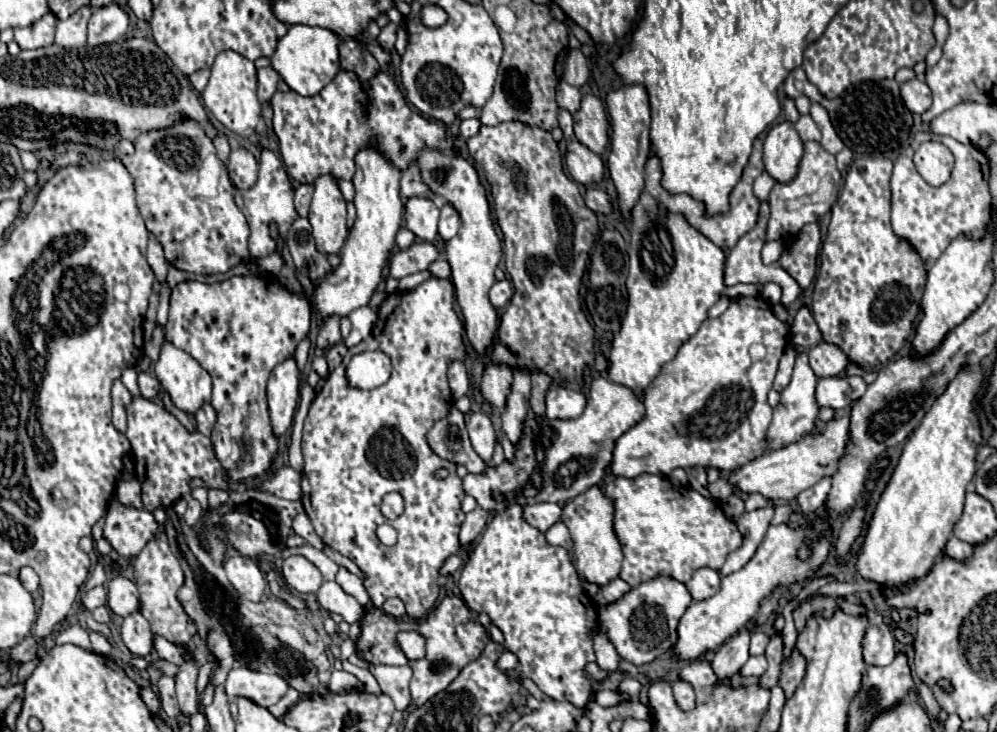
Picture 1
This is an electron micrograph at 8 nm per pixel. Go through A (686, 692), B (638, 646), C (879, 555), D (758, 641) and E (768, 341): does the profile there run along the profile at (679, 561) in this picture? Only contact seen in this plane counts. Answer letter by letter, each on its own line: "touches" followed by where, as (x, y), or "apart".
A: apart
B: touches (657, 578)
C: apart
D: apart
E: touches (640, 475)

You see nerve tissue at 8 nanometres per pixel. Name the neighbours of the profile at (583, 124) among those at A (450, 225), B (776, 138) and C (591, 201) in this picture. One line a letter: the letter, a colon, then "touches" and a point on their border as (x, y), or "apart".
A: apart
B: apart
C: apart

